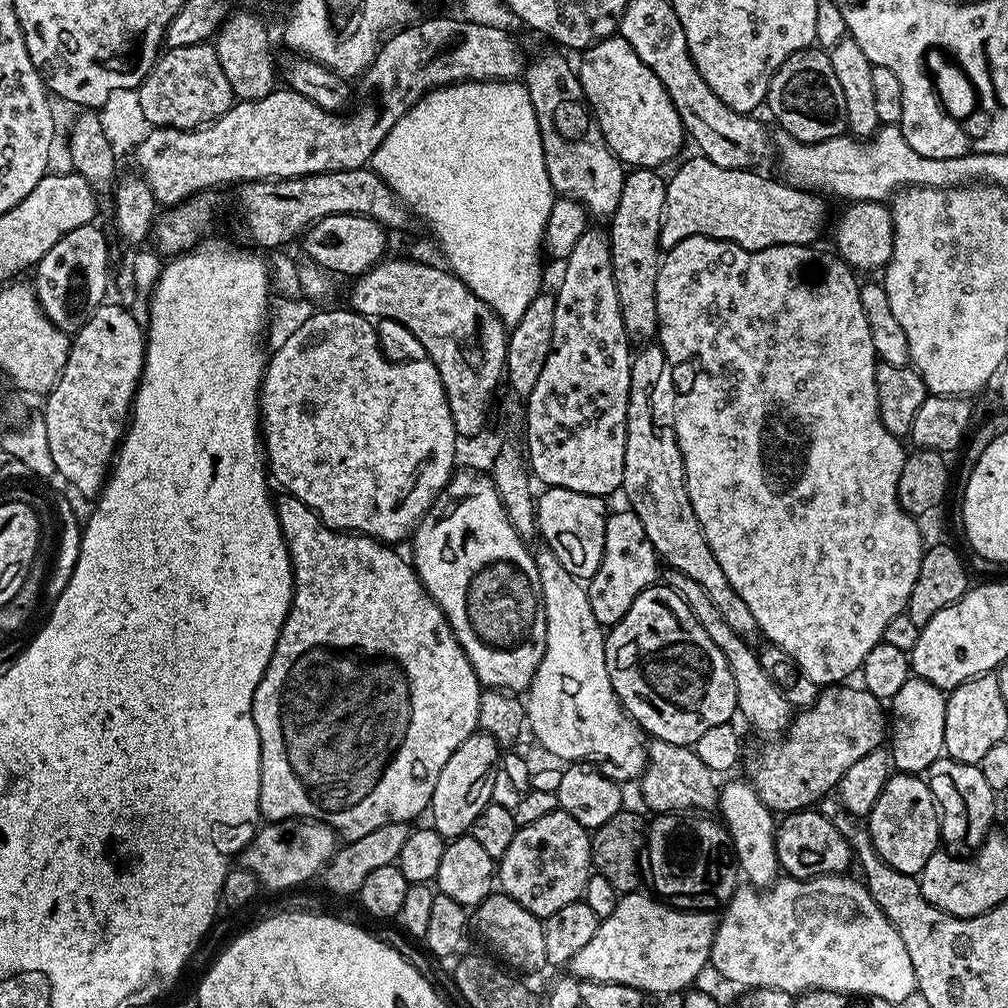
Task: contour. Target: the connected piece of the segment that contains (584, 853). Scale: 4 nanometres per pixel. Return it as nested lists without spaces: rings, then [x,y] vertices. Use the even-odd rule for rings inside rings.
[[[556,809],[517,829],[509,849],[497,863],[496,880],[505,895],[543,920],[570,902],[581,899],[592,871],[589,831],[576,818]]]

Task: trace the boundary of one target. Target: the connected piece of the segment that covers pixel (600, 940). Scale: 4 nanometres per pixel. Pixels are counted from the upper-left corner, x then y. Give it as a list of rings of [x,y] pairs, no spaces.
[[[625,893],[616,901],[615,910],[600,923],[590,942],[586,942],[568,965],[569,973],[577,979],[600,983],[634,986],[645,994],[654,992],[661,996],[687,989],[711,959],[713,936],[716,933],[717,917],[706,912],[682,912],[670,908],[663,901],[642,894]]]

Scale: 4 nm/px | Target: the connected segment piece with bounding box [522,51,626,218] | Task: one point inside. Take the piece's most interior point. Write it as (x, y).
(582, 167)

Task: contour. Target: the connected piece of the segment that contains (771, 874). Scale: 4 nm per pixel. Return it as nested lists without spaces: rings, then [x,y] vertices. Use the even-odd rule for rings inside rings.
[[[732,780],[718,792],[718,812],[726,825],[730,844],[736,847],[736,856],[740,859],[740,868],[749,885],[753,888],[766,888],[778,876],[776,862],[776,826],[774,814],[758,798],[751,783]]]

